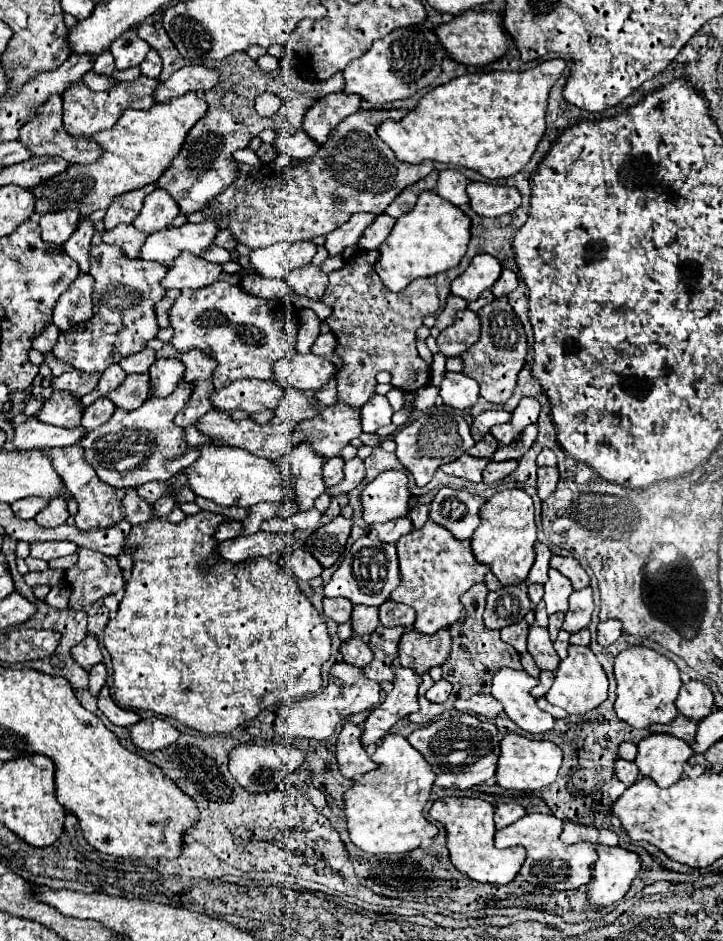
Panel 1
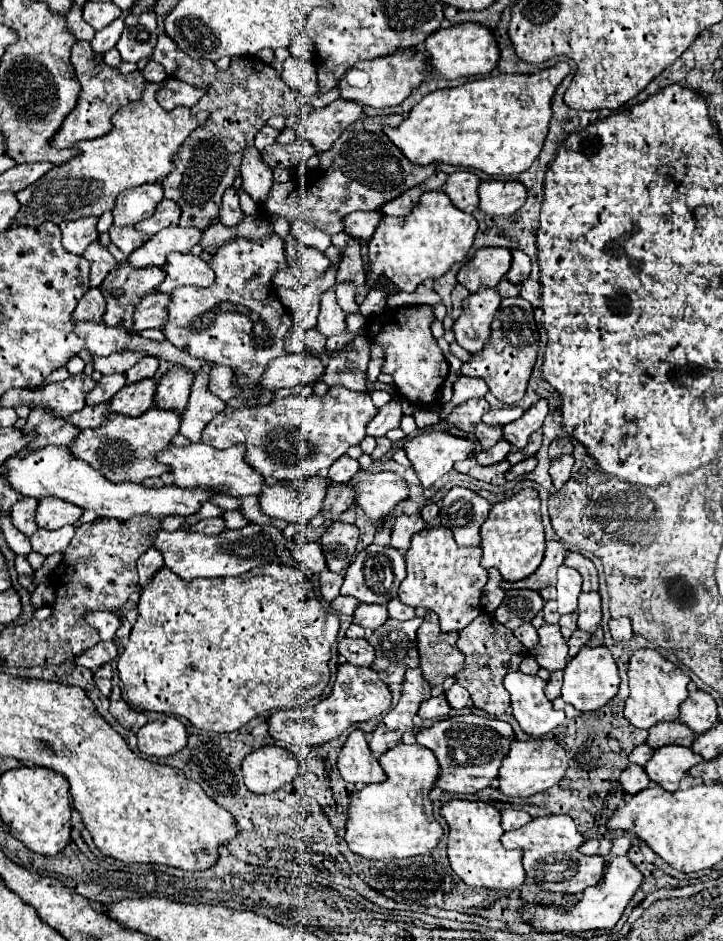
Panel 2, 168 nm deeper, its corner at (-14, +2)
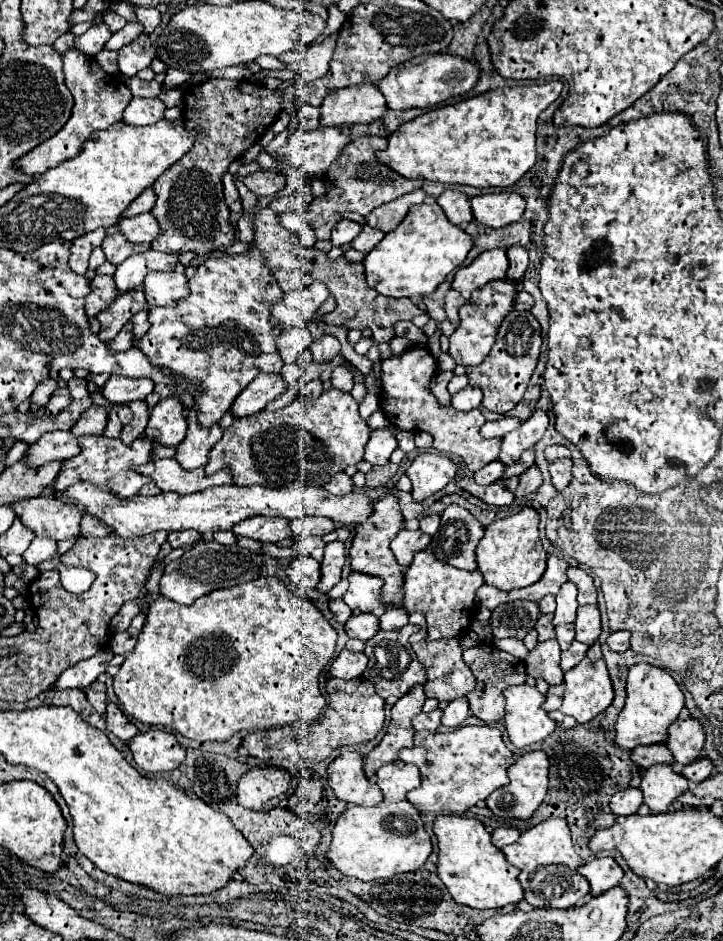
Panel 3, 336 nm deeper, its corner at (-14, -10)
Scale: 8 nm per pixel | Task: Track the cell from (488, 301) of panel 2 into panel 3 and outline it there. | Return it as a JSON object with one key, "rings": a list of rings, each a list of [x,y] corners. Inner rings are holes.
{"rings":[[[494,280],[494,284],[488,284],[486,288],[480,288],[474,292],[474,296],[460,308],[460,326],[450,336],[450,356],[456,360],[456,364],[462,366],[476,366],[480,364],[490,348],[494,346],[494,338],[498,332],[500,322],[504,316],[512,310],[516,296],[516,284],[510,280]]]}

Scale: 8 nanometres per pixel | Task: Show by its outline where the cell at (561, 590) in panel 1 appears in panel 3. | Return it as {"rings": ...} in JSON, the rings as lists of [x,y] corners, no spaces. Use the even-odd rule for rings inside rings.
{"rings":[[[564,582],[560,592],[556,594],[556,612],[554,612],[554,624],[566,624],[566,622],[574,622],[576,620],[576,608],[578,608],[578,602],[576,602],[576,584],[572,582]]]}

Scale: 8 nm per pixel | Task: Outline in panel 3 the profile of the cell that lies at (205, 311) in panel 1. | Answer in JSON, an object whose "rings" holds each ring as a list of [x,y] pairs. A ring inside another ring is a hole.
{"rings":[[[252,246],[244,254],[222,254],[218,258],[208,258],[198,266],[194,278],[190,278],[190,296],[178,300],[176,306],[164,308],[148,308],[150,310],[150,324],[152,328],[136,342],[134,346],[140,348],[152,364],[160,364],[170,368],[172,372],[186,378],[186,382],[196,380],[202,382],[204,392],[200,398],[194,398],[190,406],[196,408],[198,420],[202,426],[216,424],[232,406],[236,396],[262,372],[280,372],[284,362],[276,348],[276,338],[280,336],[282,328],[272,324],[272,306],[283,296],[276,278],[270,272],[266,256]]]}

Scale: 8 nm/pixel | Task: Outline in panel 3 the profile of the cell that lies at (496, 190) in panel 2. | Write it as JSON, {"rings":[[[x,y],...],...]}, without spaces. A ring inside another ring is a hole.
{"rings":[[[494,192],[474,196],[470,204],[476,222],[490,228],[502,228],[512,222],[518,222],[526,206],[524,198],[516,192]]]}

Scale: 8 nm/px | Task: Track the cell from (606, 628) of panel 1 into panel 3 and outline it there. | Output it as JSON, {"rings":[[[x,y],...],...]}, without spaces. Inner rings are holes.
{"rings":[[[620,630],[620,632],[612,632],[606,640],[608,648],[614,652],[626,652],[630,648],[630,632]]]}

